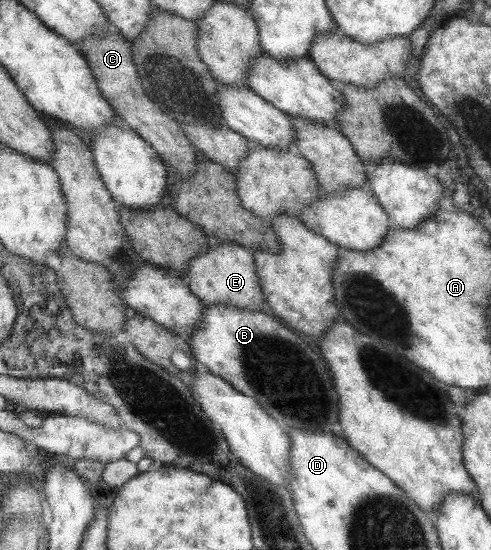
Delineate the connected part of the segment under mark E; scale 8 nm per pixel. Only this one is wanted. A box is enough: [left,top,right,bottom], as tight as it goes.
[185,239,269,311]

